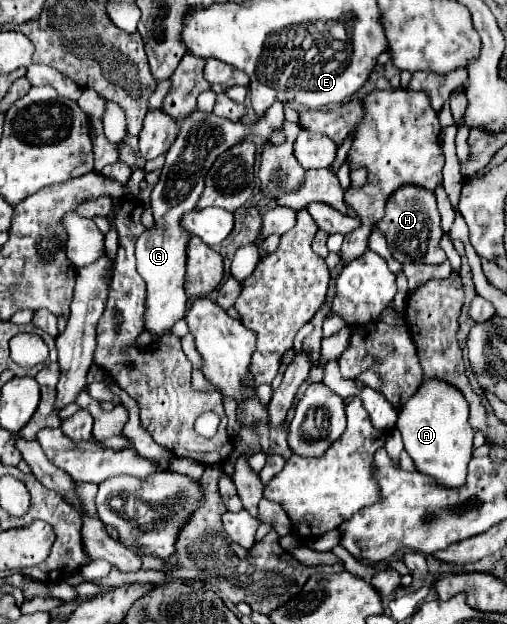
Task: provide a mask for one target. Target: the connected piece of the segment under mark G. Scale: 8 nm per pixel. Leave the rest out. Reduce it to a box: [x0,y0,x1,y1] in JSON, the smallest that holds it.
[137,112,245,334]

